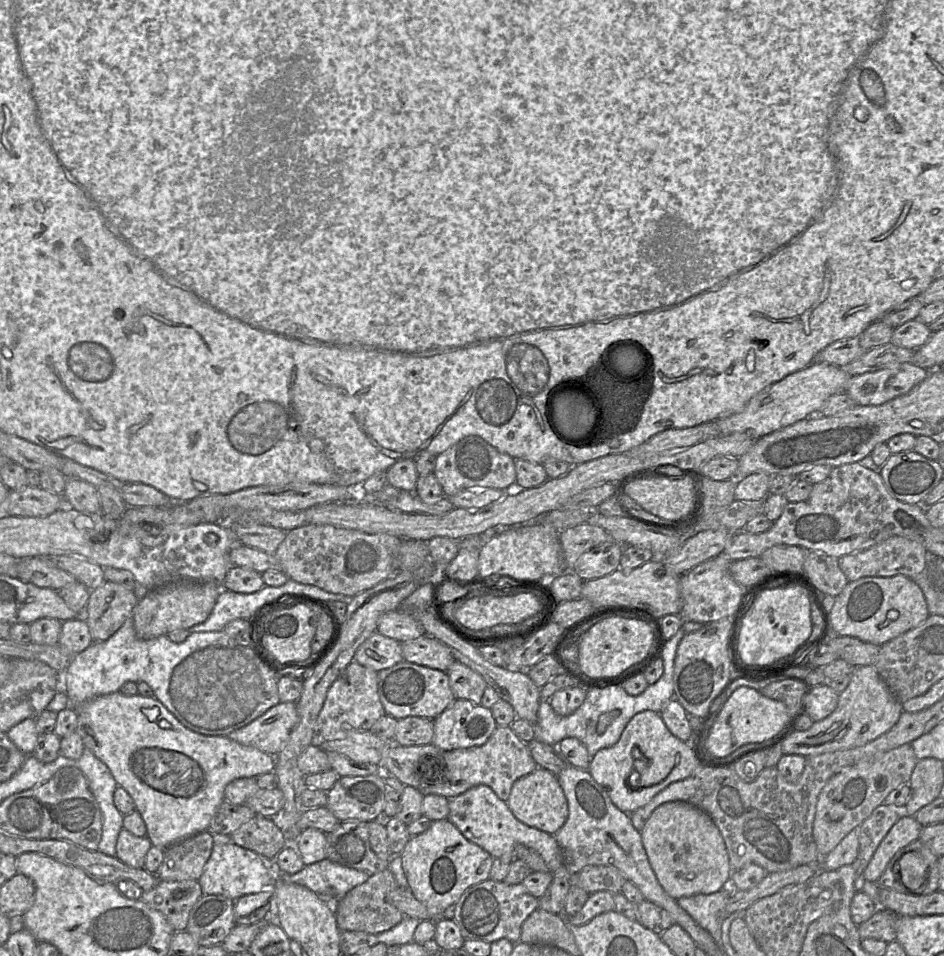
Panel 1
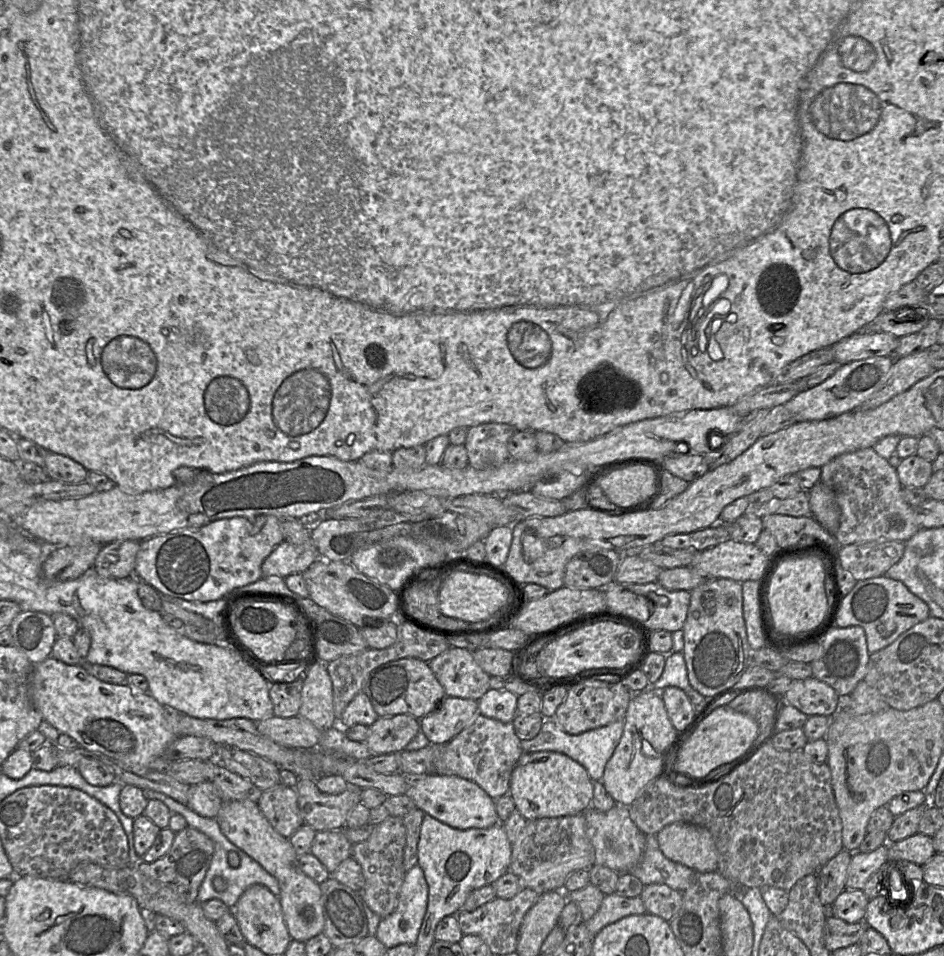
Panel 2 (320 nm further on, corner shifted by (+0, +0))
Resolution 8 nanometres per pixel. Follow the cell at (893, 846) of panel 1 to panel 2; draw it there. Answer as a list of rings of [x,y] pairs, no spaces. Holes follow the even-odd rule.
[[[888,843],[872,852],[854,852],[848,867],[845,889],[863,890],[871,875],[888,861]]]

